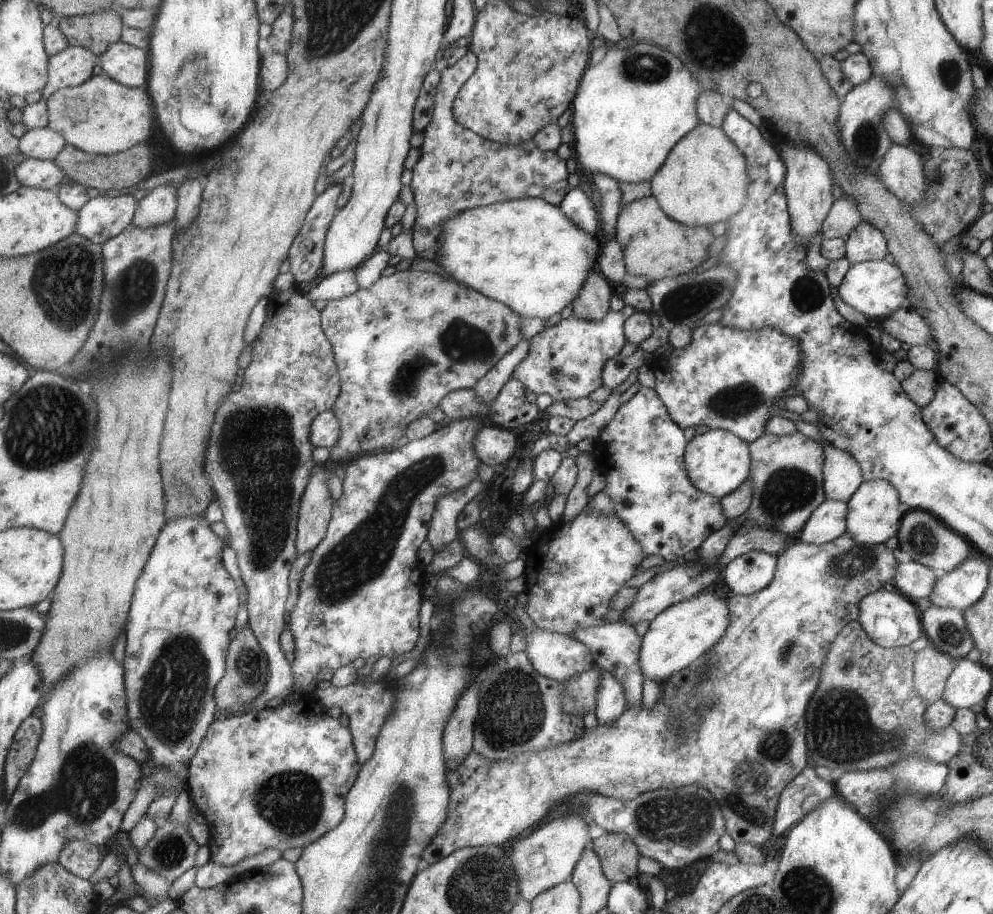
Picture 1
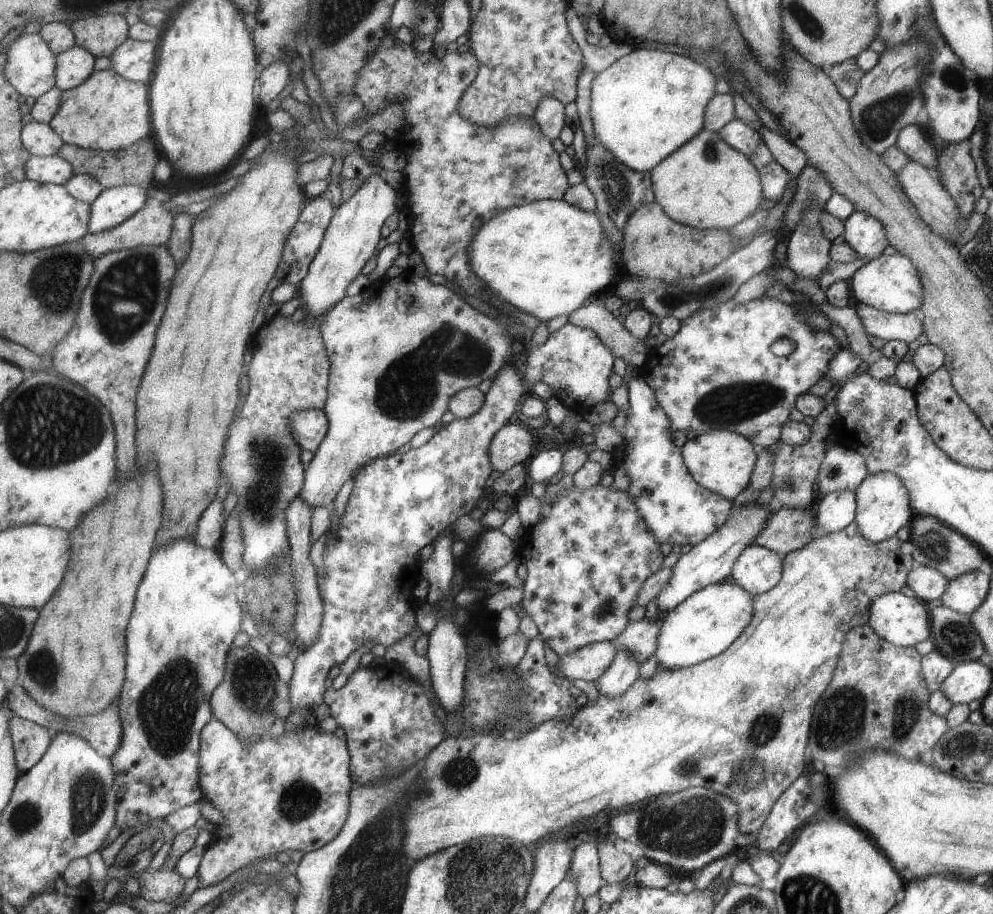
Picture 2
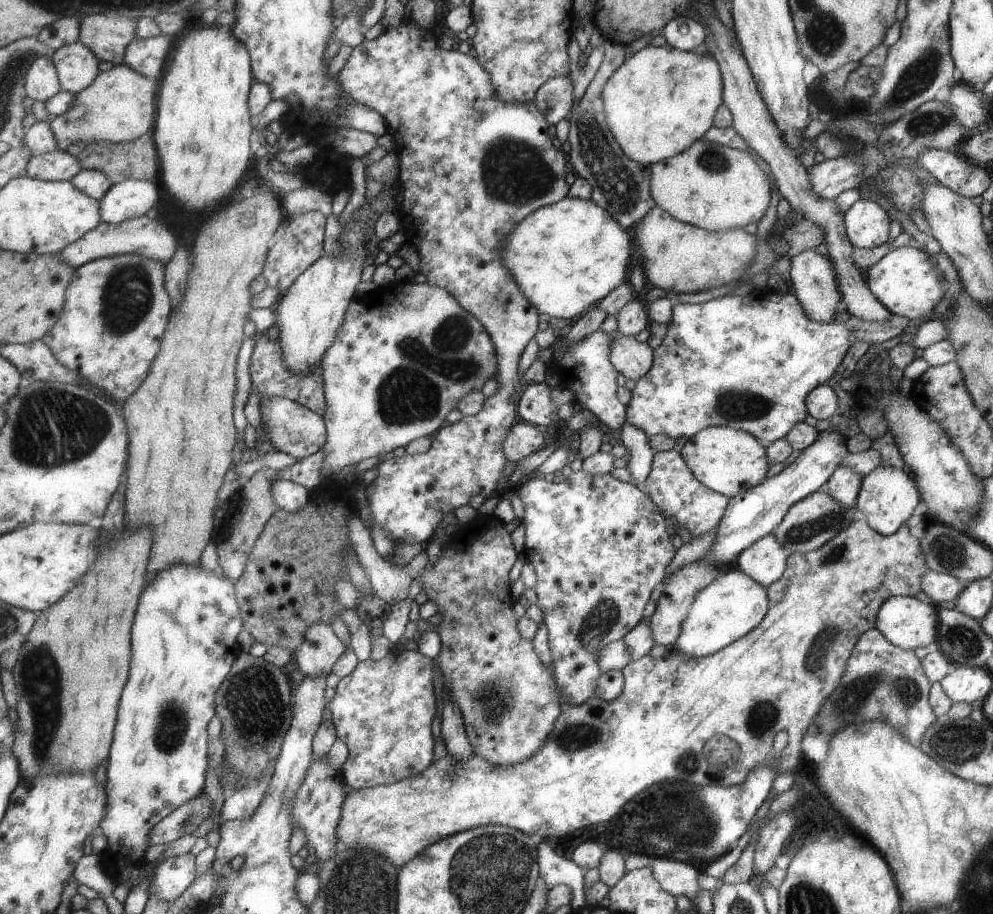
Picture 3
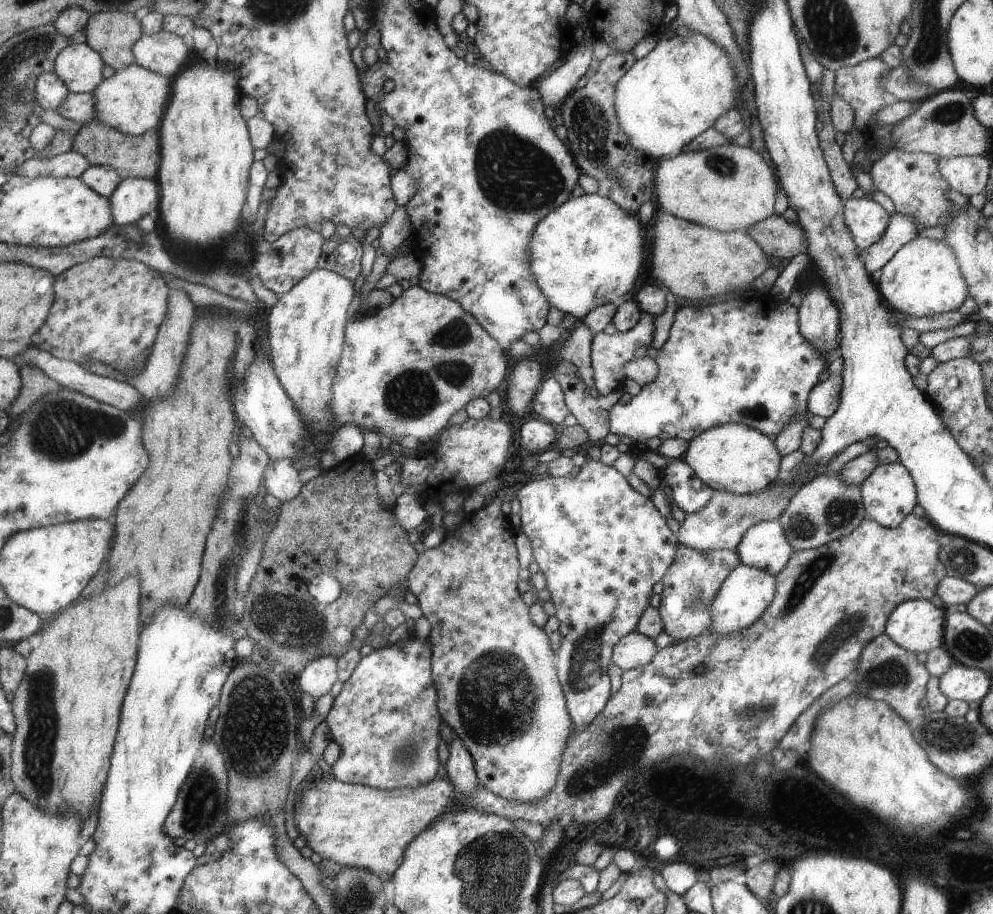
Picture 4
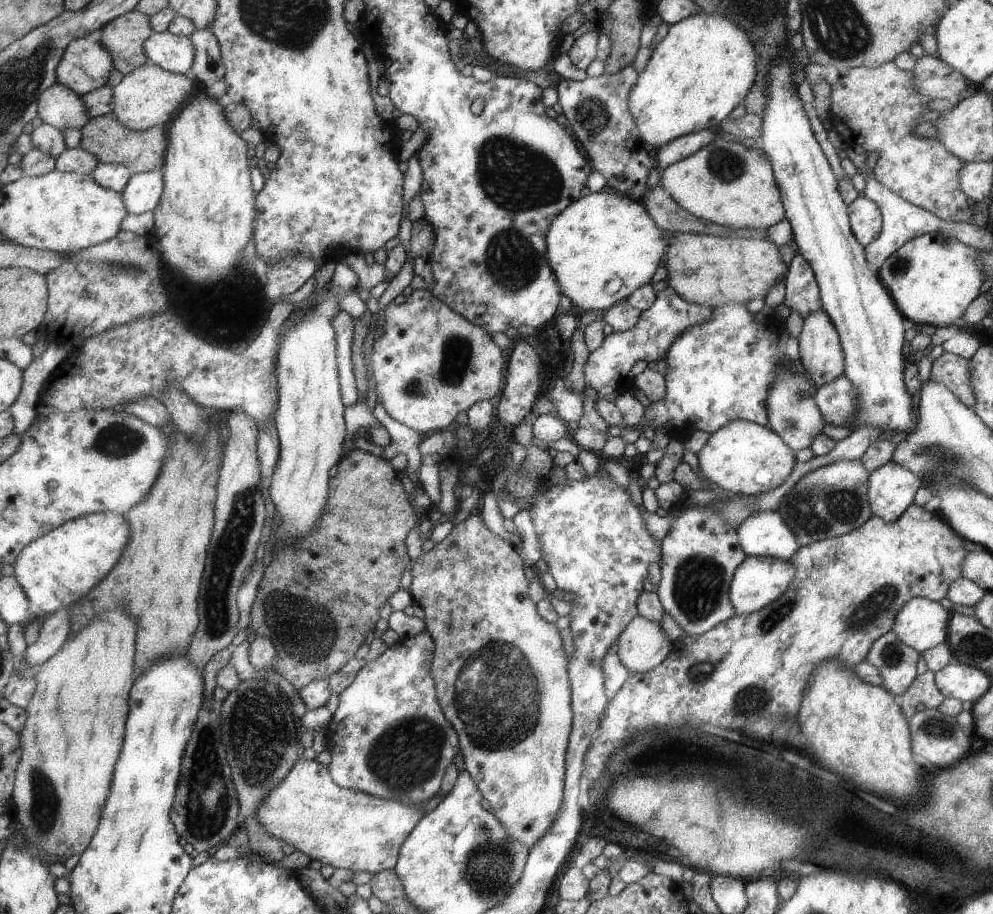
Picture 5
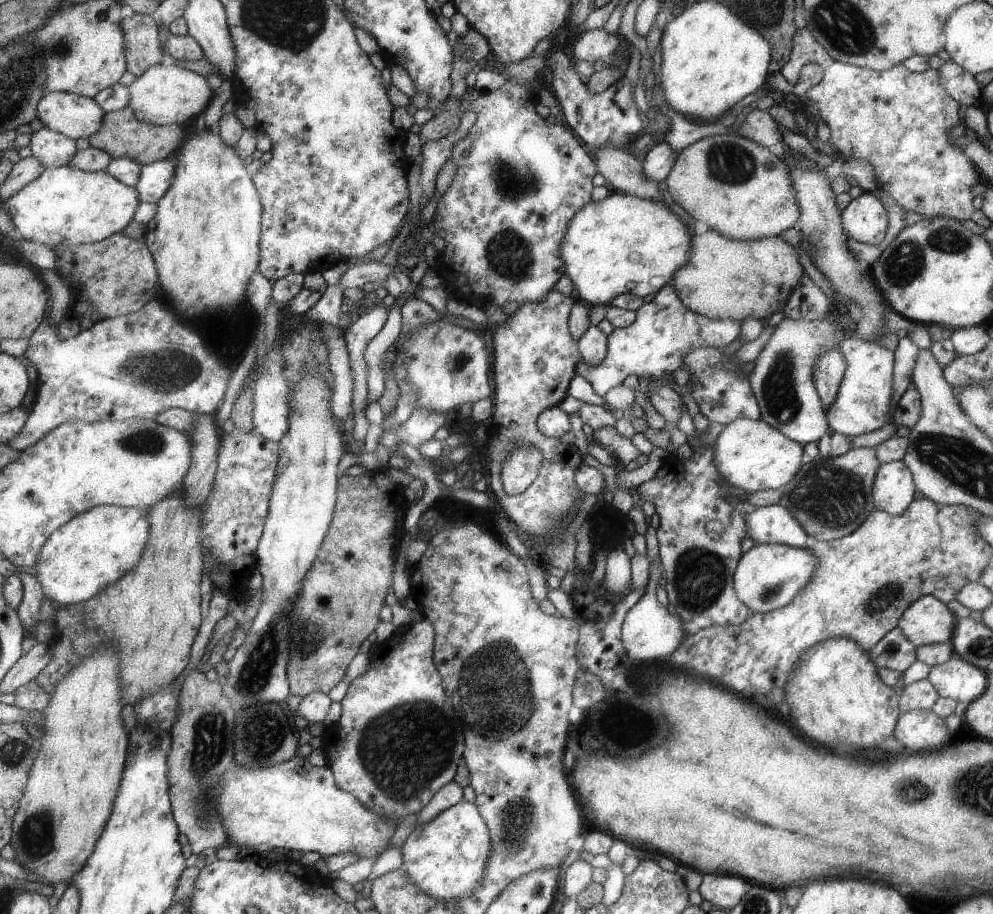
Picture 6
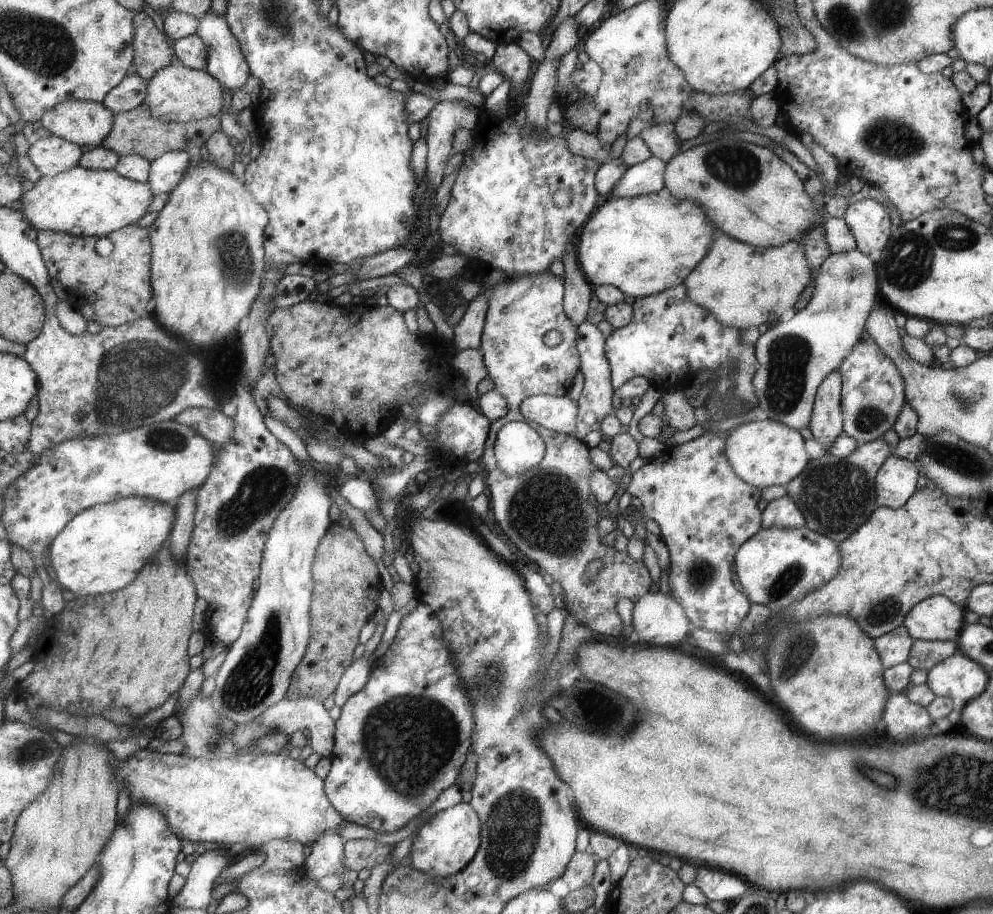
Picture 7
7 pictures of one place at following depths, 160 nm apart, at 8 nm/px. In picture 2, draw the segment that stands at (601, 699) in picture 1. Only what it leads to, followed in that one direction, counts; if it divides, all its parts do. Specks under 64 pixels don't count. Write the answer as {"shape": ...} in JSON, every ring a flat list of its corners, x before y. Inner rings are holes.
{"shape":[[621,649,615,653,607,670,595,681,599,695,614,697,631,684,638,675,639,664,633,653]]}

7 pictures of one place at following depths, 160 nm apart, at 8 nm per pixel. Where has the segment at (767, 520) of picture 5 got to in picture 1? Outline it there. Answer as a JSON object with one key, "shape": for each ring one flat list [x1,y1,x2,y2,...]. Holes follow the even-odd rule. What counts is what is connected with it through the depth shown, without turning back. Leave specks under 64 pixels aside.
{"shape":[[747,551,725,565,721,572,723,582,736,595,752,595,771,582,777,555,763,551]]}

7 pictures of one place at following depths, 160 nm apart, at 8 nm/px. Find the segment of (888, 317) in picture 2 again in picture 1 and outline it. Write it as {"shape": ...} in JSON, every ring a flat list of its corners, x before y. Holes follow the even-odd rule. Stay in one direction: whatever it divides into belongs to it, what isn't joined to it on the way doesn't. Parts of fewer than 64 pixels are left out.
{"shape":[[907,306,881,320,881,328,895,340,906,342,909,346,925,345,931,339,927,323]]}

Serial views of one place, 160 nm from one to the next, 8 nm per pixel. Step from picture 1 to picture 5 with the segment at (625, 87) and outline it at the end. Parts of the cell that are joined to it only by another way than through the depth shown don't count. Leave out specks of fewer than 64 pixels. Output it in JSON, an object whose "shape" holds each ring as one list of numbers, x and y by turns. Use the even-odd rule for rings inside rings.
{"shape":[[696,13,665,26,644,70,637,75,628,96,628,110,634,118,640,140,650,150,681,135,715,128,741,103,756,77,757,52,747,33,736,23,718,14]]}

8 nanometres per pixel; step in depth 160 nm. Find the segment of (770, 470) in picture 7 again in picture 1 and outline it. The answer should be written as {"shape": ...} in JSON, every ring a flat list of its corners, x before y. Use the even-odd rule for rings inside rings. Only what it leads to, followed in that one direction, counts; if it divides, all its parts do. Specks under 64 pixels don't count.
{"shape":[[709,429,701,435,695,435,687,442,684,450,684,467,693,486,701,492,723,498,739,488,751,472,751,451,744,439,721,429]]}

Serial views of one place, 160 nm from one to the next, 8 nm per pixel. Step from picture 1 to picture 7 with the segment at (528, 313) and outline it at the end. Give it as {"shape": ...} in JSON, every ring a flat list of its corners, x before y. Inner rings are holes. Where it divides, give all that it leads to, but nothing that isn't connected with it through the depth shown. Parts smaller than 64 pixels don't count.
{"shape":[[649,193,634,197,604,197,593,216,581,226,576,240,576,259,591,287,611,285,625,296,646,297,684,282,684,278,711,249,716,228,693,199,680,199,669,193]]}

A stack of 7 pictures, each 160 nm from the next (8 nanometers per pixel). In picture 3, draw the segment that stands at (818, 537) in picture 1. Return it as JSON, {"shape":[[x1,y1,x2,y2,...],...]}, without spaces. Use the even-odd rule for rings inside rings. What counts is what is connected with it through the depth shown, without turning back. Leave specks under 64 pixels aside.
{"shape":[[837,465,835,472,823,484,823,488,844,507,853,505,856,499,861,475,858,475,852,466]]}

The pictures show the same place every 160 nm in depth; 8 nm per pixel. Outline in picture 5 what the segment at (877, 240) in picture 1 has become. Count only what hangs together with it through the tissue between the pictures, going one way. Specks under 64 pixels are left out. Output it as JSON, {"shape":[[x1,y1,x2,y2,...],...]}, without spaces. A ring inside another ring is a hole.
{"shape":[[865,196,855,197,847,207,852,233,863,246,868,245,883,228,880,207]]}

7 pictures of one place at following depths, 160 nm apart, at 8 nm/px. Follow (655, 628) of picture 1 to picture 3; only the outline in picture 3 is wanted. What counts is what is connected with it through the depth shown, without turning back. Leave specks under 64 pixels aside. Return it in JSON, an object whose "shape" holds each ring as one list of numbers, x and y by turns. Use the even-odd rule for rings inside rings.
{"shape":[[733,565,693,597,692,605,689,606,684,621,681,621,679,636,669,649,690,657,704,657,715,653,755,629,767,612,766,587]]}

